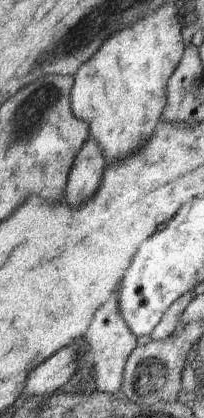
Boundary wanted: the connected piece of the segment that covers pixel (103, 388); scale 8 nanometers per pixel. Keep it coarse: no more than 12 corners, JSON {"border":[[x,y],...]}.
{"border":[[117,291],[84,336],[97,390],[122,391],[138,340],[121,317]]}

